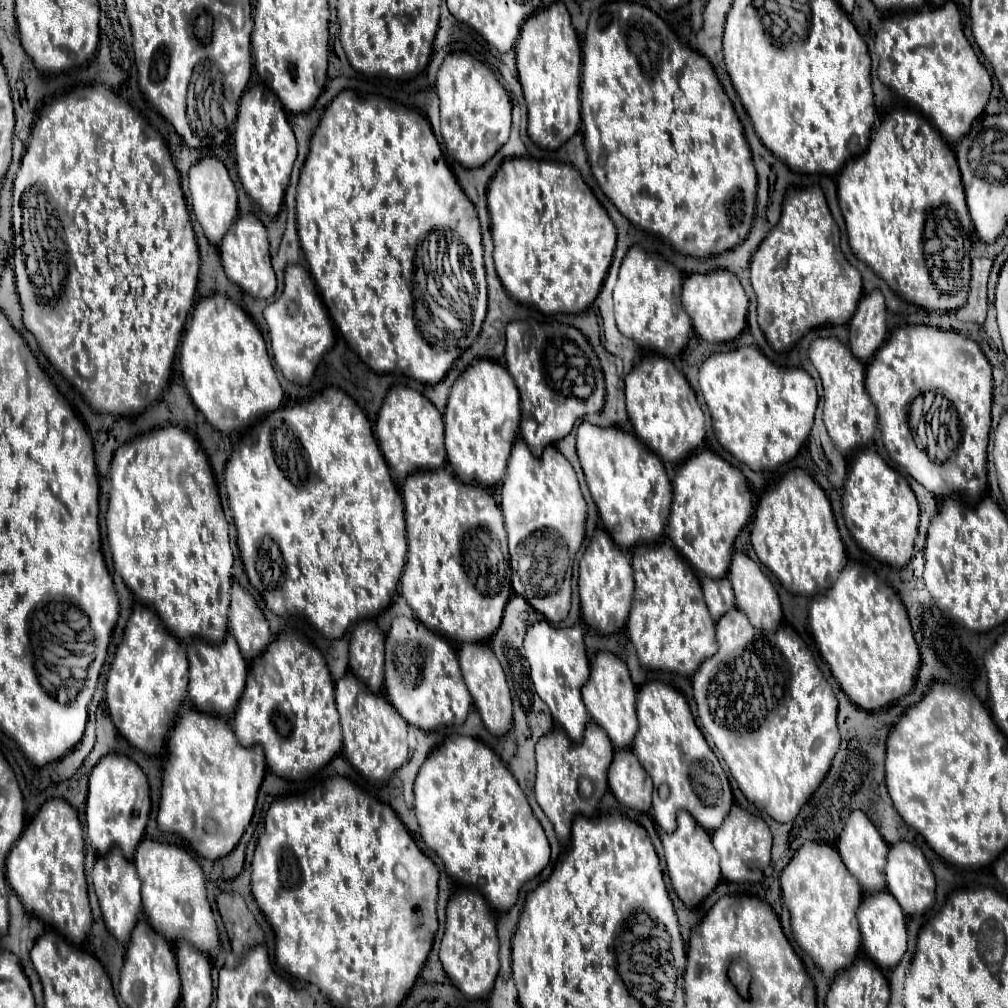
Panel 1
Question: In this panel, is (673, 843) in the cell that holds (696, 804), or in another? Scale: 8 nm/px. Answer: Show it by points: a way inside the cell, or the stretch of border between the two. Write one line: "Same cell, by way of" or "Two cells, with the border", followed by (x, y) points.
Two cells, with the border (660, 832), (674, 832), (676, 830), (677, 814), (681, 810), (686, 810), (710, 833)

